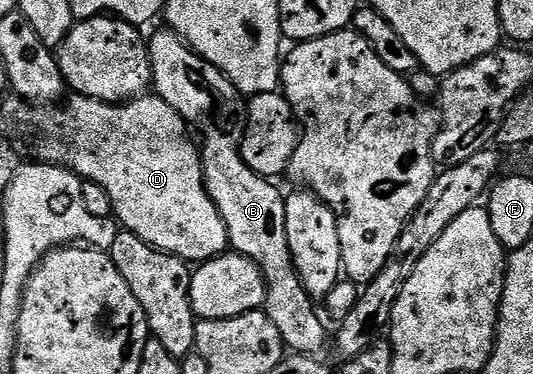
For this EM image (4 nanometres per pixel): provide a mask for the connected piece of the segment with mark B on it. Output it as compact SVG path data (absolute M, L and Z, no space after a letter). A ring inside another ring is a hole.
M171 38L165 41L164 47L154 42L150 47L155 94L174 108L188 126L200 153L204 184L226 225L231 250L254 261L264 274L268 295L264 298L263 310L267 311L270 321L274 321L278 333L282 333L285 348L297 355L319 356L327 343L329 346L330 331L328 335L325 320L322 315L320 320L317 304L306 293L292 263L290 245L286 241L285 196L280 195L273 180L254 173L254 169L242 161L242 111L236 108L236 87L214 64L201 59L179 38Z

